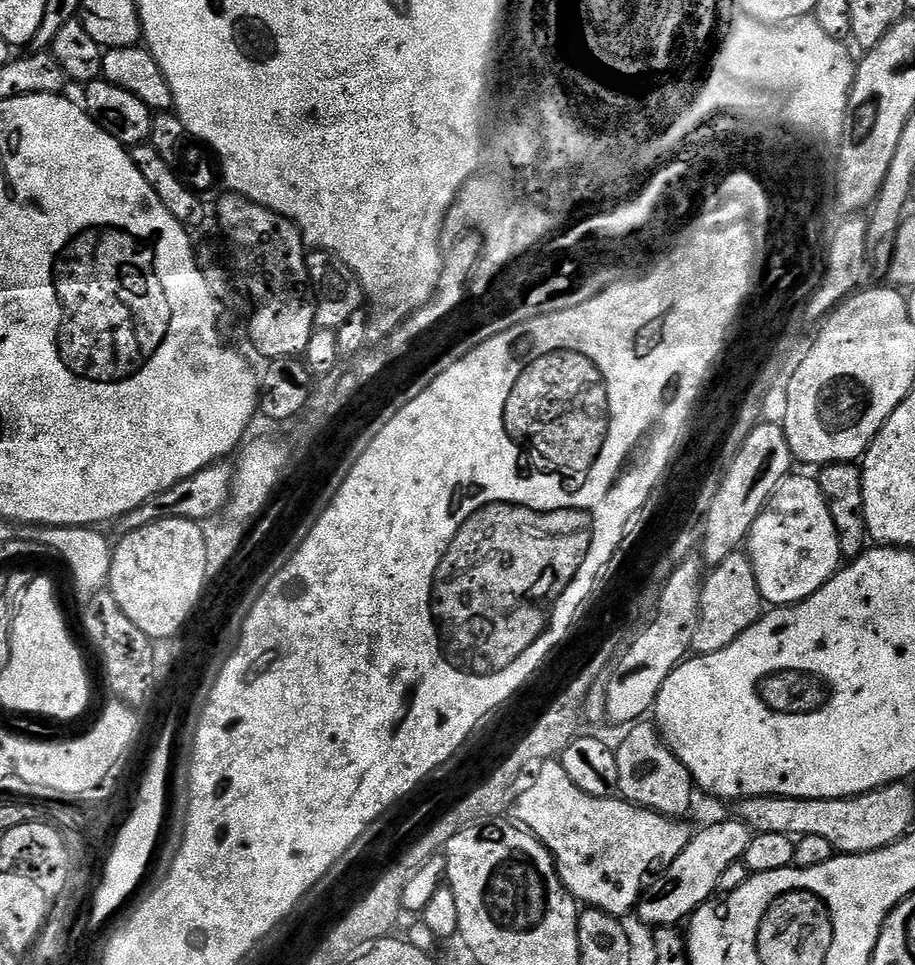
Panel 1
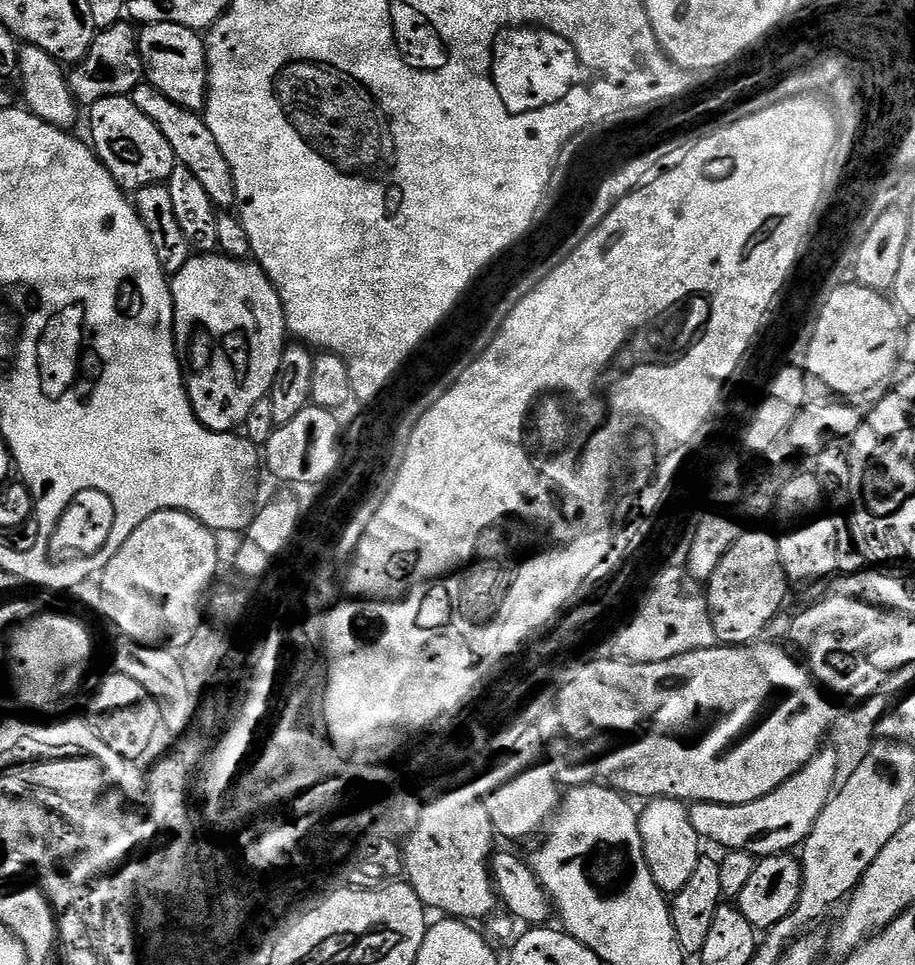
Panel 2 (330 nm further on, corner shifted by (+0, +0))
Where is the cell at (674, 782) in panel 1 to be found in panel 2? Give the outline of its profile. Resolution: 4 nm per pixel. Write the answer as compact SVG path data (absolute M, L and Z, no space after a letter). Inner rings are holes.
M652 798L643 809L639 809L640 833L642 846L646 850L646 862L650 866L650 874L654 874L654 882L665 894L680 892L686 882L698 870L698 862L702 855L702 841L694 830L688 813L689 805L683 800L665 800Z

